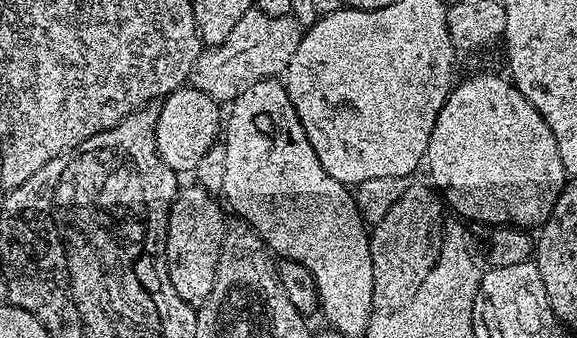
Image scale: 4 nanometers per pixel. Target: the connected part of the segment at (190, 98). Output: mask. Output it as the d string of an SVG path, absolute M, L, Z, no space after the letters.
M181 87L167 94L160 101L160 114L156 124L156 146L162 163L166 163L166 167L170 167L177 175L191 174L196 170L202 155L205 155L212 145L217 144L218 138L221 136L222 113L220 117L220 109L222 109L221 102L215 101L210 95L191 87Z

